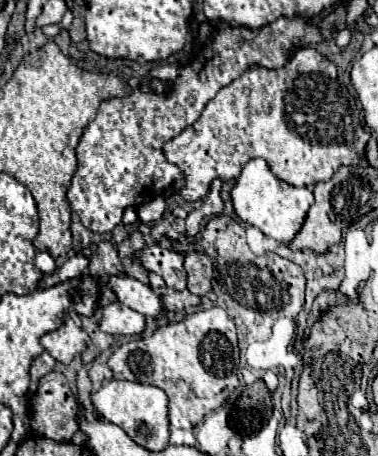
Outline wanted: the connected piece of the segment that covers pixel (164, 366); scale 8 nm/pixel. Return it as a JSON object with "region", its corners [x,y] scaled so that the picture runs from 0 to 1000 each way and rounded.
{"region":[[[579,671],[495,689],[474,706],[415,719],[394,741],[320,754],[283,785],[283,803],[310,829],[426,851],[447,873],[452,939],[479,943],[511,943],[611,868],[632,846],[627,798],[632,763],[622,711]]]}

